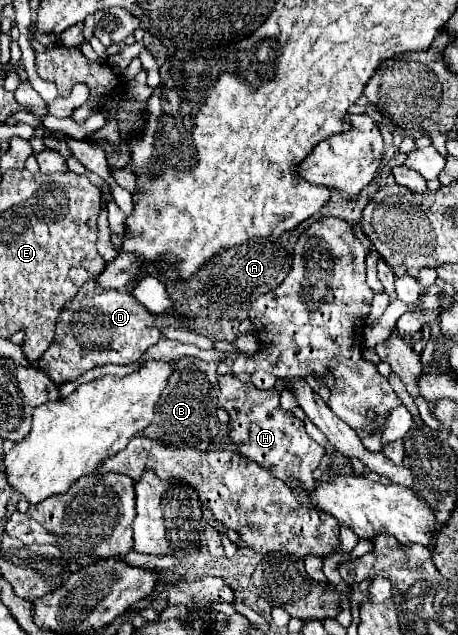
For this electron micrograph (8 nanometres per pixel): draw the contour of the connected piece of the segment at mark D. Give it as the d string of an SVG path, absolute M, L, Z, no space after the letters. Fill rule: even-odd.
M87 280L79 292L63 306L57 320L51 348L39 360L39 368L57 384L71 382L87 370L103 364L133 364L139 362L147 348L161 338L153 316L129 292L101 288L97 280Z

